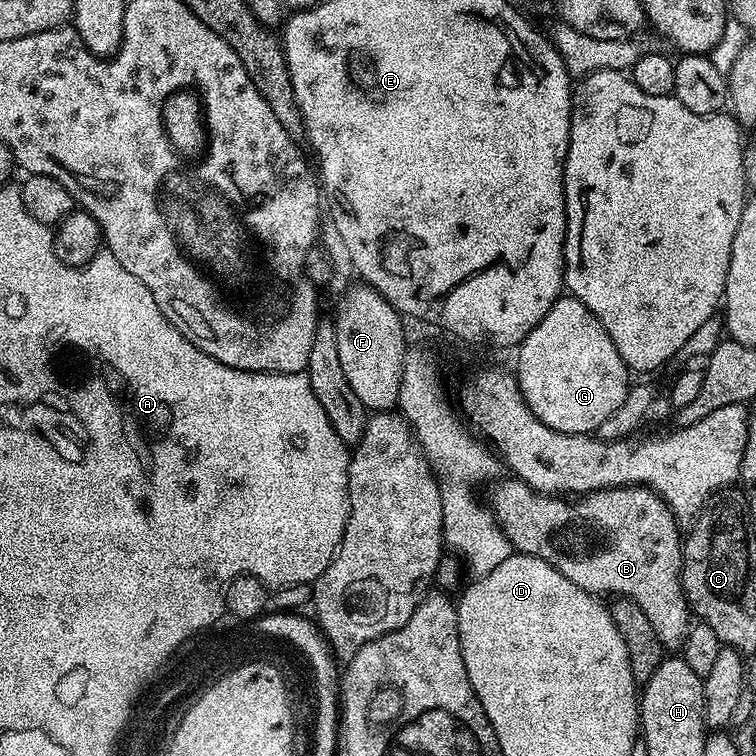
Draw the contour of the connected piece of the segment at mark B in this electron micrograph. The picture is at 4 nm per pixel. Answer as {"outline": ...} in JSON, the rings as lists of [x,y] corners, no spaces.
{"outline":[[[507,478],[492,492],[492,502],[490,509],[500,524],[501,530],[505,532],[506,538],[511,542],[513,549],[519,555],[533,556],[534,558],[542,558],[546,562],[550,562],[550,566],[554,566],[566,578],[570,578],[570,582],[574,582],[574,586],[578,586],[582,590],[592,593],[597,598],[623,598],[638,602],[638,606],[642,606],[646,618],[650,618],[650,622],[654,626],[654,634],[658,634],[658,638],[663,642],[665,649],[679,649],[688,637],[690,627],[690,609],[688,607],[688,599],[684,596],[684,583],[680,580],[680,569],[684,567],[684,549],[682,547],[682,531],[681,525],[678,523],[676,515],[668,509],[668,504],[660,497],[657,492],[651,492],[649,488],[643,486],[629,486],[627,488],[604,488],[600,492],[589,492],[581,495],[571,504],[571,499],[561,498],[556,494],[545,494],[543,492],[535,492],[526,482],[515,478]]]}

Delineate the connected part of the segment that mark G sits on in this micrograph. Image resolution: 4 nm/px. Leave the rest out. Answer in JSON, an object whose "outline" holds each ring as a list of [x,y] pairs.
{"outline":[[[571,294],[561,295],[554,302],[552,309],[526,334],[524,341],[518,345],[516,356],[516,368],[514,375],[524,395],[524,400],[530,406],[530,410],[546,426],[550,426],[559,432],[565,432],[571,436],[582,436],[595,433],[618,410],[618,406],[624,404],[624,399],[630,387],[630,370],[622,362],[622,354],[618,354],[618,346],[610,342],[610,334],[594,318],[582,302],[578,302]]]}

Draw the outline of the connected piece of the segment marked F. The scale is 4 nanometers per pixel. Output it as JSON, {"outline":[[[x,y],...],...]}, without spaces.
{"outline":[[[356,282],[353,288],[345,290],[344,297],[337,302],[334,323],[338,358],[342,362],[346,382],[350,382],[354,394],[358,394],[358,402],[362,402],[372,414],[395,409],[399,402],[399,383],[402,382],[406,355],[405,321],[396,307],[367,284]]]}

